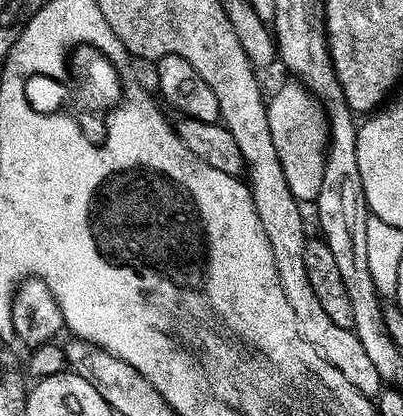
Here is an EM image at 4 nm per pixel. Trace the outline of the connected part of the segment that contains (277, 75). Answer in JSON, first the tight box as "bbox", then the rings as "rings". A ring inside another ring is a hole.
{"bbox":[258,58,329,202],"rings":[[[278,58],[265,66],[262,71],[258,73],[258,82],[269,93],[275,92],[270,96],[268,104],[266,105],[266,118],[268,120],[269,135],[272,138],[272,144],[276,150],[277,158],[280,160],[280,166],[283,168],[284,178],[287,180],[288,188],[292,192],[295,199],[299,202],[309,200],[309,202],[316,201],[318,192],[322,184],[322,176],[324,174],[325,158],[327,155],[327,137],[329,128],[327,125],[326,114],[322,107],[320,107],[318,100],[305,90],[298,90],[299,92],[284,92],[285,80],[287,78],[287,71]]]}

